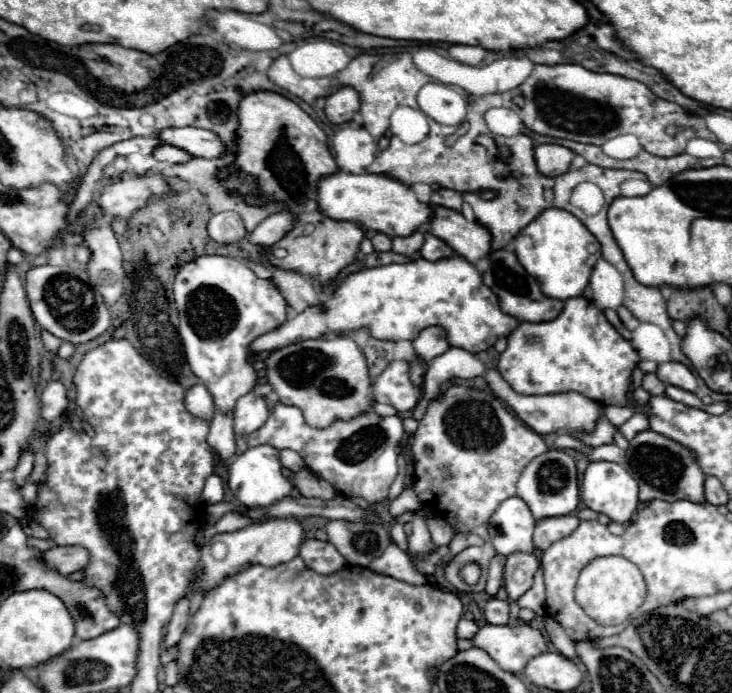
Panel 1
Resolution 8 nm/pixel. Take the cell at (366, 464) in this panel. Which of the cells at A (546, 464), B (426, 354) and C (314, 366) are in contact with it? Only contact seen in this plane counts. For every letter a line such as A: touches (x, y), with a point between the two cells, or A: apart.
A: apart
B: apart
C: touches (315, 426)

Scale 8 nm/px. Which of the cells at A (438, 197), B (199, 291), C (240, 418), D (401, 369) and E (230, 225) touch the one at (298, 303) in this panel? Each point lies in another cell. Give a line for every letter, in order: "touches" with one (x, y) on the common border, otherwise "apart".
A: apart
B: touches (281, 295)
C: apart
D: apart
E: apart

